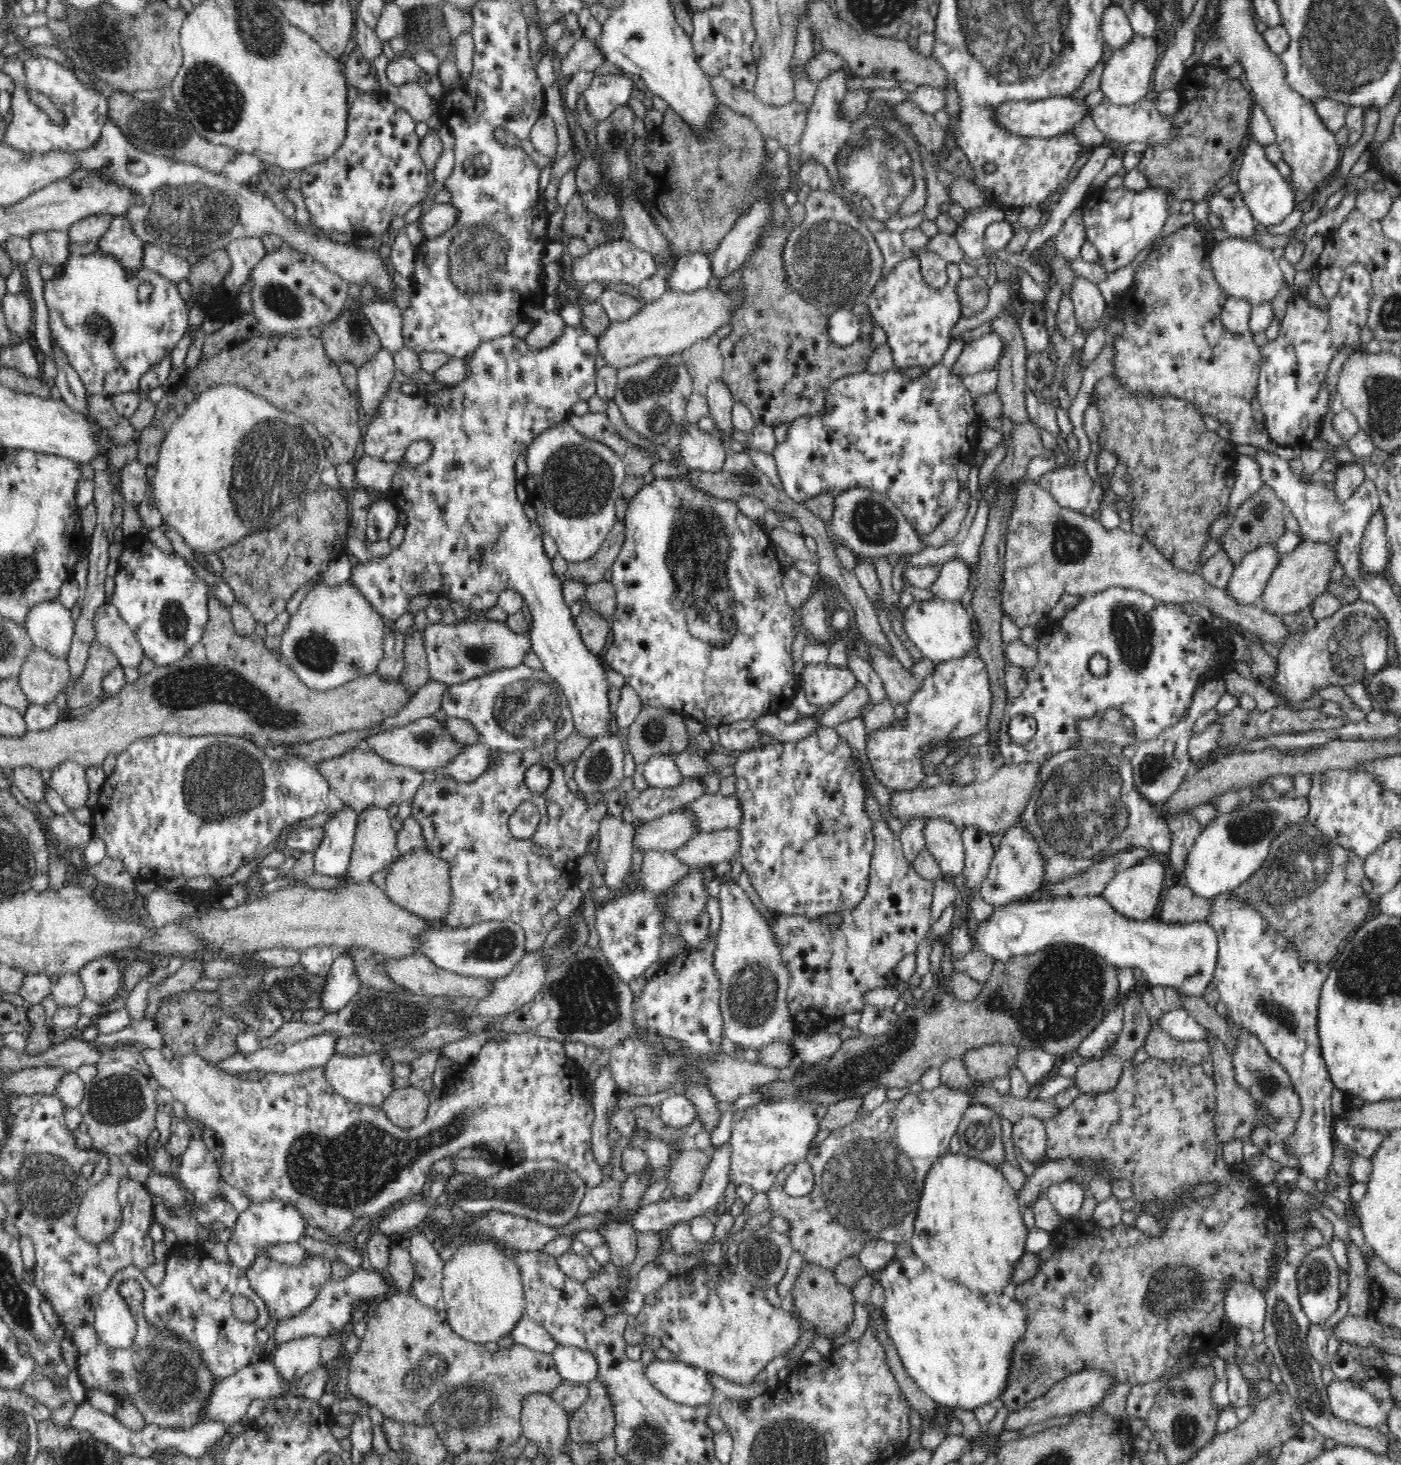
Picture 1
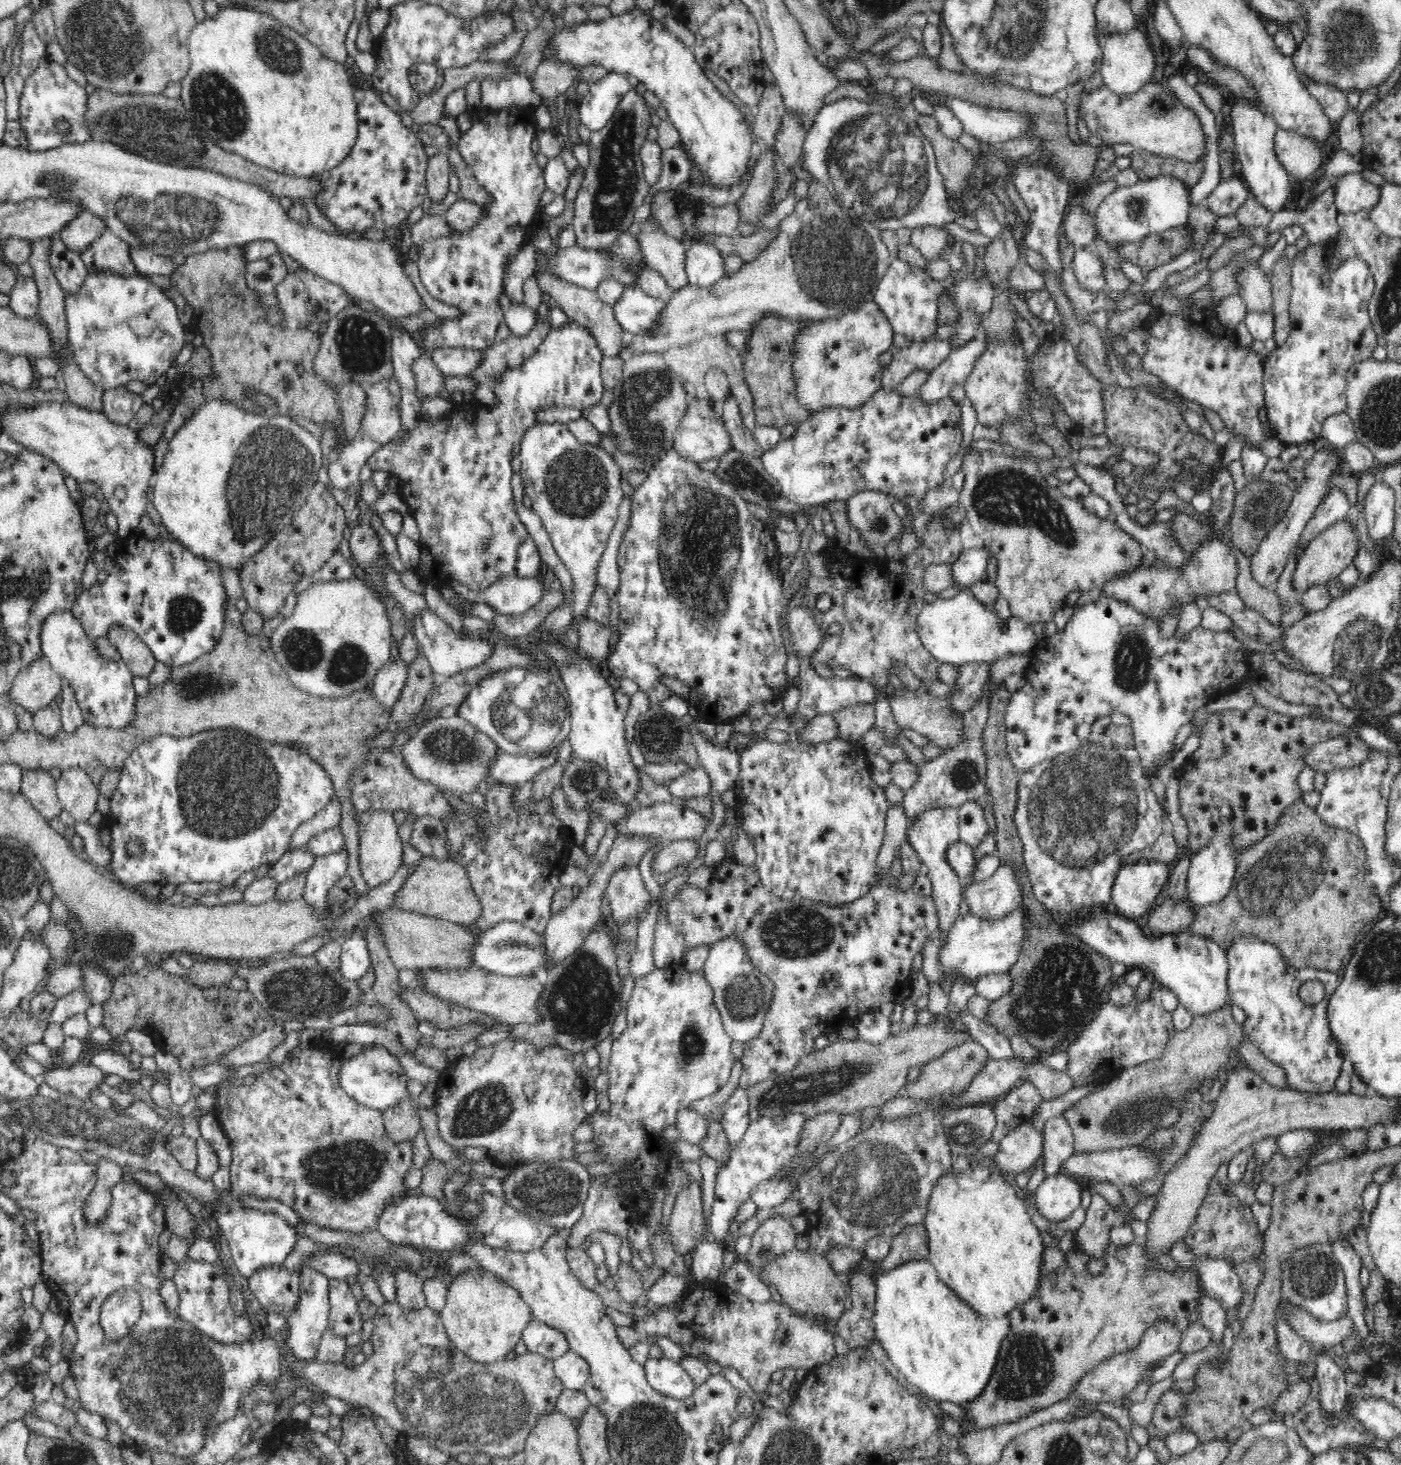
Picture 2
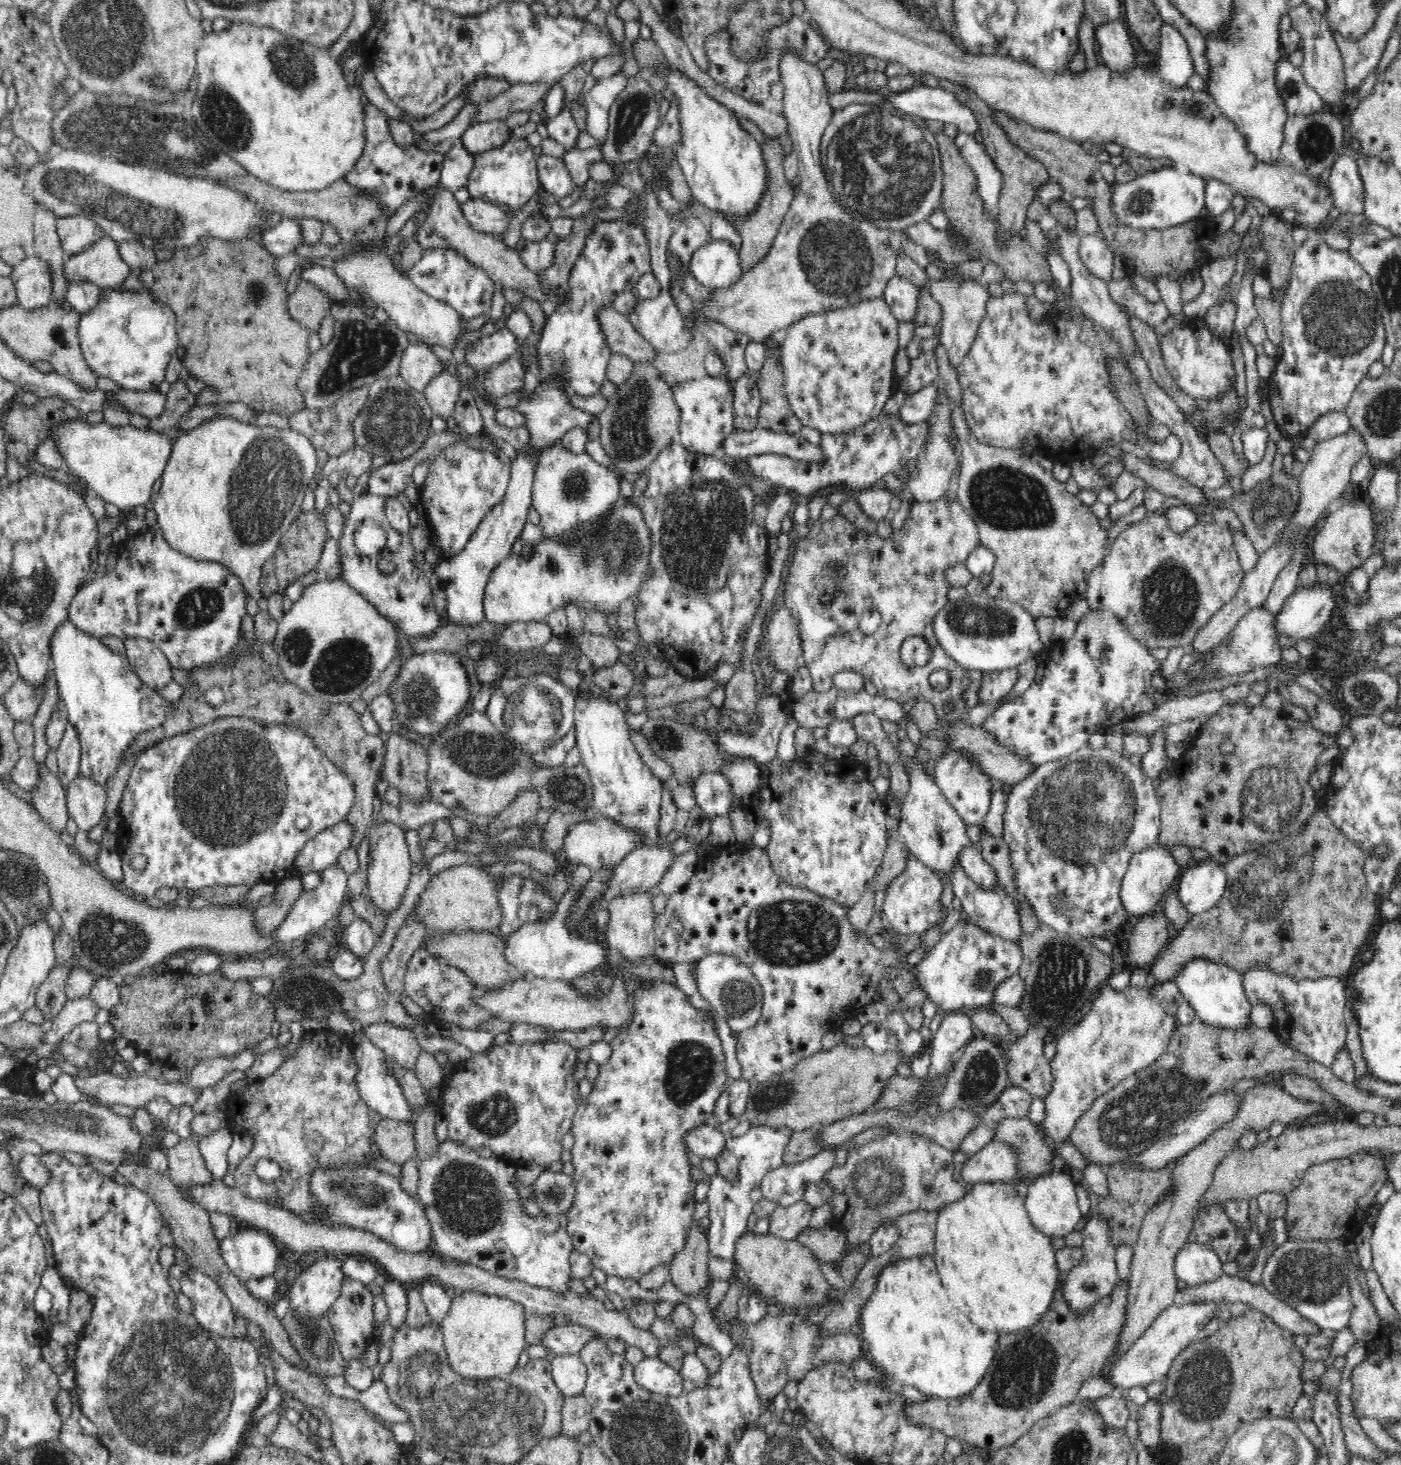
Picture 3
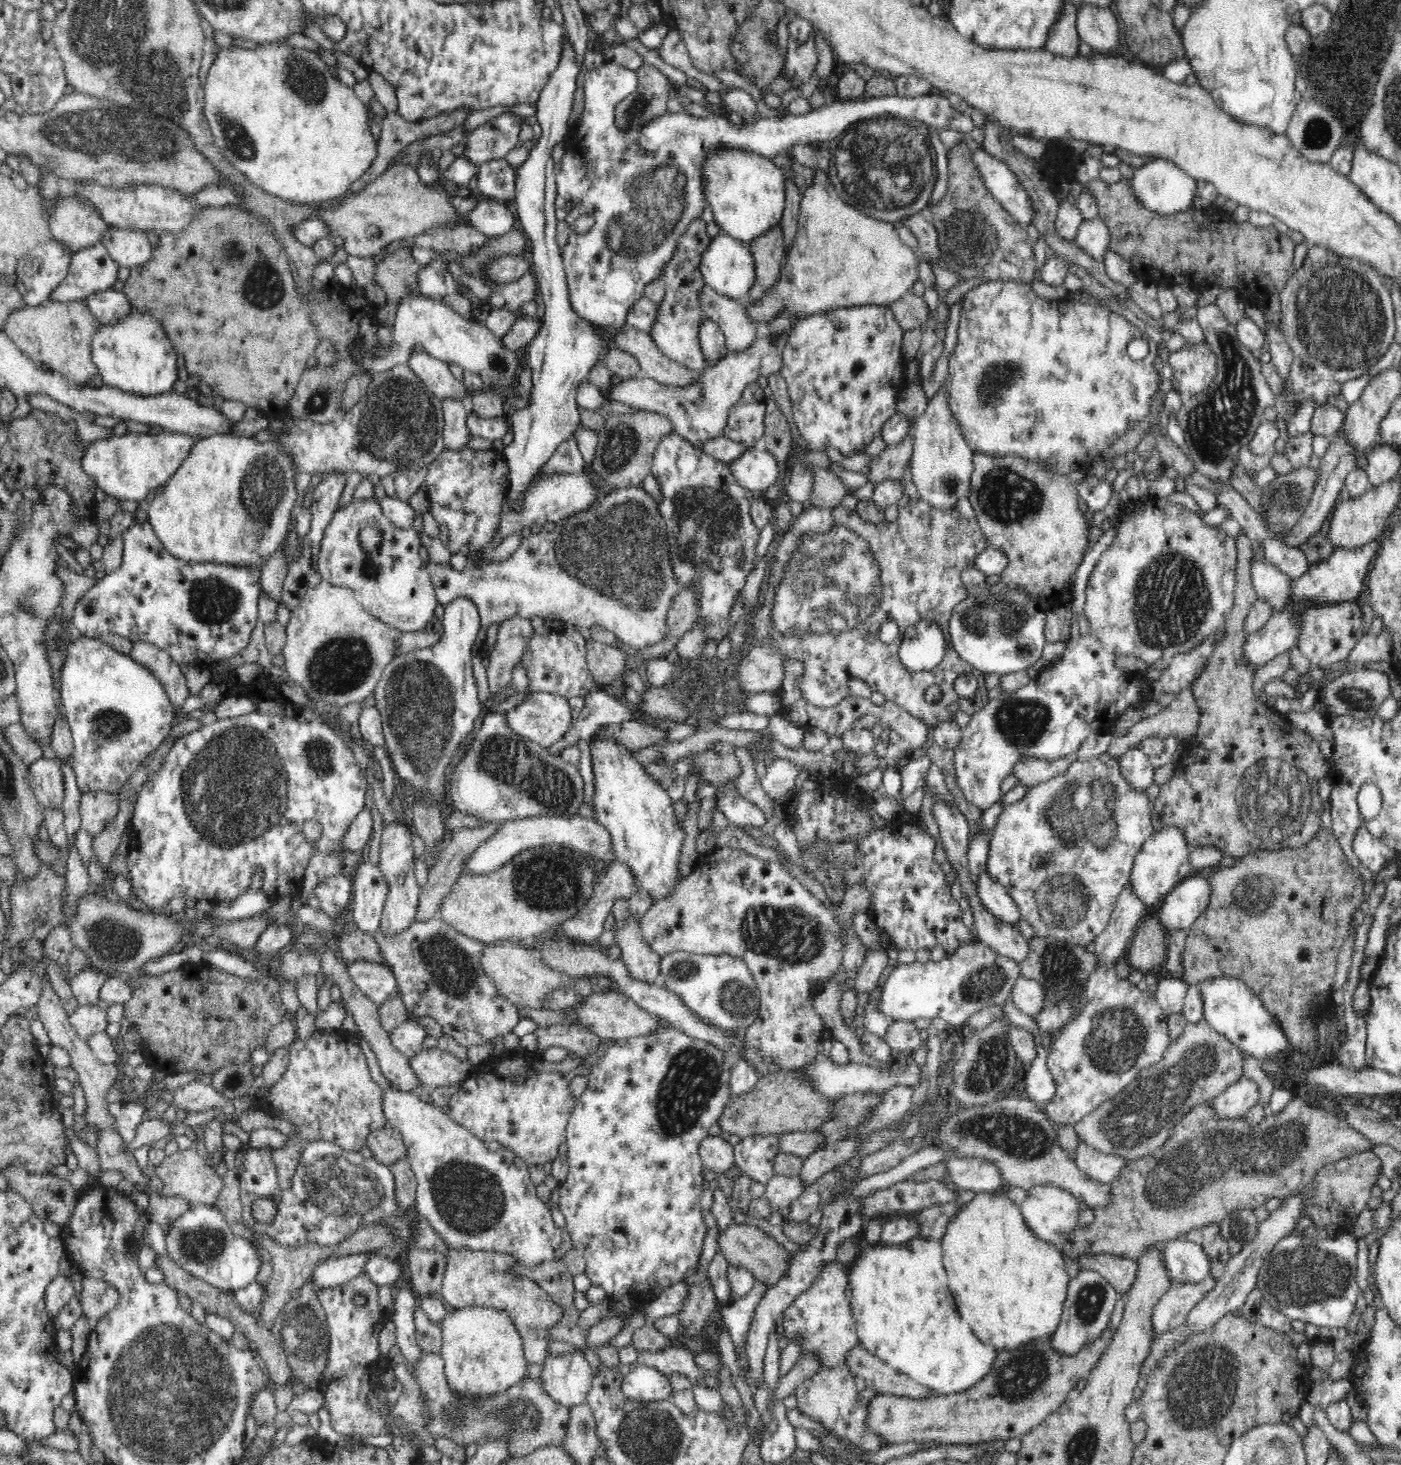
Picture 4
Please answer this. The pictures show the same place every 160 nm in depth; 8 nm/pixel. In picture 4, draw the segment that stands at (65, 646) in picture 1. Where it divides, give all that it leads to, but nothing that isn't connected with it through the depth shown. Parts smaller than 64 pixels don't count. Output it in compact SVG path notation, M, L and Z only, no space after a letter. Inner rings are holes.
M82 636L70 642L66 663L61 668L60 693L75 747L70 761L81 793L104 791L118 794L144 758L163 744L170 734L174 718L181 712L170 703L153 674L129 655L118 653L101 638Z

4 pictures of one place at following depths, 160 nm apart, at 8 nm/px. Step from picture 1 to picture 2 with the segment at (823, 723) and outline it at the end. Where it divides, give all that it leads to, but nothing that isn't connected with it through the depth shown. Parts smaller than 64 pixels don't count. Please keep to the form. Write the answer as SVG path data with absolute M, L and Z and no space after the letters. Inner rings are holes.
M859 703L837 711L832 716L839 727L839 737L844 741L859 743L864 734L875 727L875 707Z

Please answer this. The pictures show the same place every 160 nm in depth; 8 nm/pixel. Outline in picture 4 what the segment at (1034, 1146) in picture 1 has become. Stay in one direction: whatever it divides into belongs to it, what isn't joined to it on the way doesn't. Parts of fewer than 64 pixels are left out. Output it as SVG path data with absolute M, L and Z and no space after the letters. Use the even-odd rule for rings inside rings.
M948 1158L946 1172L948 1179L958 1186L959 1190L973 1190L975 1193L992 1193L1001 1190L1004 1185L1002 1173L996 1165L980 1158Z

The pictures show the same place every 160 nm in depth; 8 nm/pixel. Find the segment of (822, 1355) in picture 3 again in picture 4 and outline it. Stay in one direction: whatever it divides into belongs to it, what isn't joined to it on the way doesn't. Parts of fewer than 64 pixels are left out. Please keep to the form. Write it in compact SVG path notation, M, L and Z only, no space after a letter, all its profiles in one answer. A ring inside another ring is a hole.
M860 1344L848 1350L846 1366L854 1376L861 1376L865 1384L878 1393L916 1399L928 1398L934 1394L909 1376L889 1369Z

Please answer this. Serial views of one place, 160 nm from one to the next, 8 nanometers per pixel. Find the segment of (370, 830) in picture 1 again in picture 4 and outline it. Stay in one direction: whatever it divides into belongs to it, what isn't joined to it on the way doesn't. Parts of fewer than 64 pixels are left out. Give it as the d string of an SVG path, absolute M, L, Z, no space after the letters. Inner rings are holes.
M394 822L384 826L379 850L380 872L384 873L384 880L388 881L388 896L382 906L381 921L379 931L382 934L400 934L402 930L410 928L416 918L416 908L418 906L418 882L414 875L414 849L412 848L411 829L404 823Z

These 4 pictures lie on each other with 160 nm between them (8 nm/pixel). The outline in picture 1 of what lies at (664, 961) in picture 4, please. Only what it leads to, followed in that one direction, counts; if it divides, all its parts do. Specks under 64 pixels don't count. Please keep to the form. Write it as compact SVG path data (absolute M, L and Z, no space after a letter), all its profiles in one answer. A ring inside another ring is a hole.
M736 882L722 884L717 900L721 908L721 925L717 932L716 948L711 951L721 986L719 1005L723 1015L723 1033L744 1049L759 1050L780 1040L790 1041L795 1030L787 1003L790 975L787 967L783 966L780 944L776 943L774 930Z

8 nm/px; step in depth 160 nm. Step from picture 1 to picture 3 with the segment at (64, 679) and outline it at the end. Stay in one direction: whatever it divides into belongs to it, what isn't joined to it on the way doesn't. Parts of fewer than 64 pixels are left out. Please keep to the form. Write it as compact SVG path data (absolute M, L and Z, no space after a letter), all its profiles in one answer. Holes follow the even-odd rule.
M19 678L2 698L8 708L8 715L12 716L15 723L29 723L33 721L34 715L42 704L44 694L46 694L46 684L34 686Z

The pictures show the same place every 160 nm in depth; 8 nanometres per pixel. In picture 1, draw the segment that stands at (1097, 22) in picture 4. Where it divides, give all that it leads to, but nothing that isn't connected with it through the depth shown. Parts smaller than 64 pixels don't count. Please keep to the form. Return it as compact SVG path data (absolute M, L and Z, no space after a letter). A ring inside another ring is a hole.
M1136 33L1126 45L1114 50L1115 56L1107 60L1101 76L1101 90L1104 98L1117 105L1133 105L1144 98L1150 90L1152 72L1156 66L1156 43L1151 37L1142 37Z

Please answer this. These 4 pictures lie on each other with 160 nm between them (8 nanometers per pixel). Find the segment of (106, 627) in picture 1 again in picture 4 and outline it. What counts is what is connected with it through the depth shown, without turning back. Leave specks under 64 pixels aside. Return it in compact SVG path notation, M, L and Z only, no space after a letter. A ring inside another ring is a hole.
M134 642L130 655L137 664L144 666L161 683L170 703L176 710L181 711L185 701L191 696L187 678L184 678L180 666L165 650L149 642Z

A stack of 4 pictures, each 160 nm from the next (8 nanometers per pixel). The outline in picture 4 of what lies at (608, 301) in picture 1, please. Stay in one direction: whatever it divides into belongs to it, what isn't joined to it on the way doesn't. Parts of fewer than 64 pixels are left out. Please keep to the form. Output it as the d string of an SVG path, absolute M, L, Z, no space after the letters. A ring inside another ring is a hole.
M703 216L697 217L689 224L687 232L682 234L677 250L665 267L665 296L658 304L659 314L652 326L650 336L658 348L672 360L694 369L699 374L709 368L712 363L704 359L704 353L699 343L699 327L703 321L703 308L700 305L700 292L706 288L706 281L701 276L700 262L702 254L709 248L713 238L706 229L707 221Z

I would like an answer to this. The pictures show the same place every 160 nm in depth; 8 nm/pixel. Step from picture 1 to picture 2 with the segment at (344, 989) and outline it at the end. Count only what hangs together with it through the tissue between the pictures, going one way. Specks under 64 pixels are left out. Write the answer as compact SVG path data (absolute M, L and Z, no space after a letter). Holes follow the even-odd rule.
M351 934L350 938L341 942L338 972L342 974L342 977L350 981L358 981L370 966L372 966L372 961L370 961L367 941L361 938L360 934Z

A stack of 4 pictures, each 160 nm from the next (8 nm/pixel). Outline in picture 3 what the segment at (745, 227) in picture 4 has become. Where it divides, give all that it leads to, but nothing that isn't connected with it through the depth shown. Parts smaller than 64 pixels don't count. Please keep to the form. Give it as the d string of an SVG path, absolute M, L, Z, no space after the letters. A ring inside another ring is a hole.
M682 70L664 72L662 78L680 98L678 116L680 117L680 142L675 154L692 191L694 201L702 203L712 211L724 213L728 217L746 217L762 201L767 188L767 172L760 143L748 136L726 108L710 98Z

